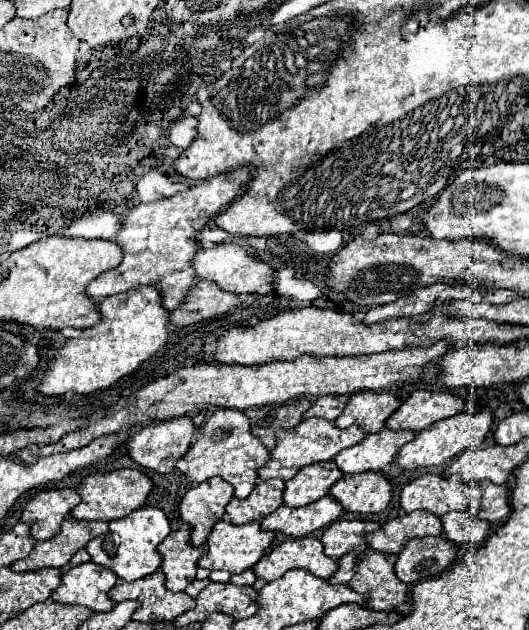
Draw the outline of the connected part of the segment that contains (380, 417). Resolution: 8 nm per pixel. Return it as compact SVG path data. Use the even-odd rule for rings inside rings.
M360 391L352 395L334 425L340 429L358 425L364 433L378 433L384 429L386 419L398 409L398 405L400 401L390 393Z

